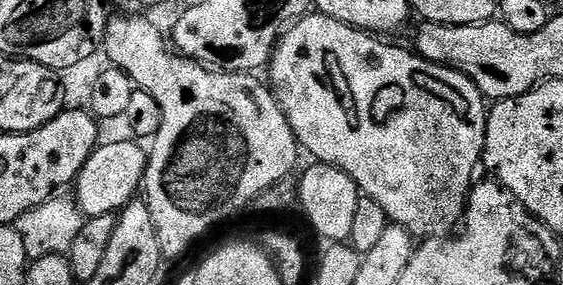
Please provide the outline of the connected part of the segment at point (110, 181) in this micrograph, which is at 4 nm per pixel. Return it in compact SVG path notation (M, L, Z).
M120 139L117 143L101 142L86 165L82 165L74 184L74 198L85 217L116 215L137 198L148 167L148 151L140 148L139 142L128 139Z

